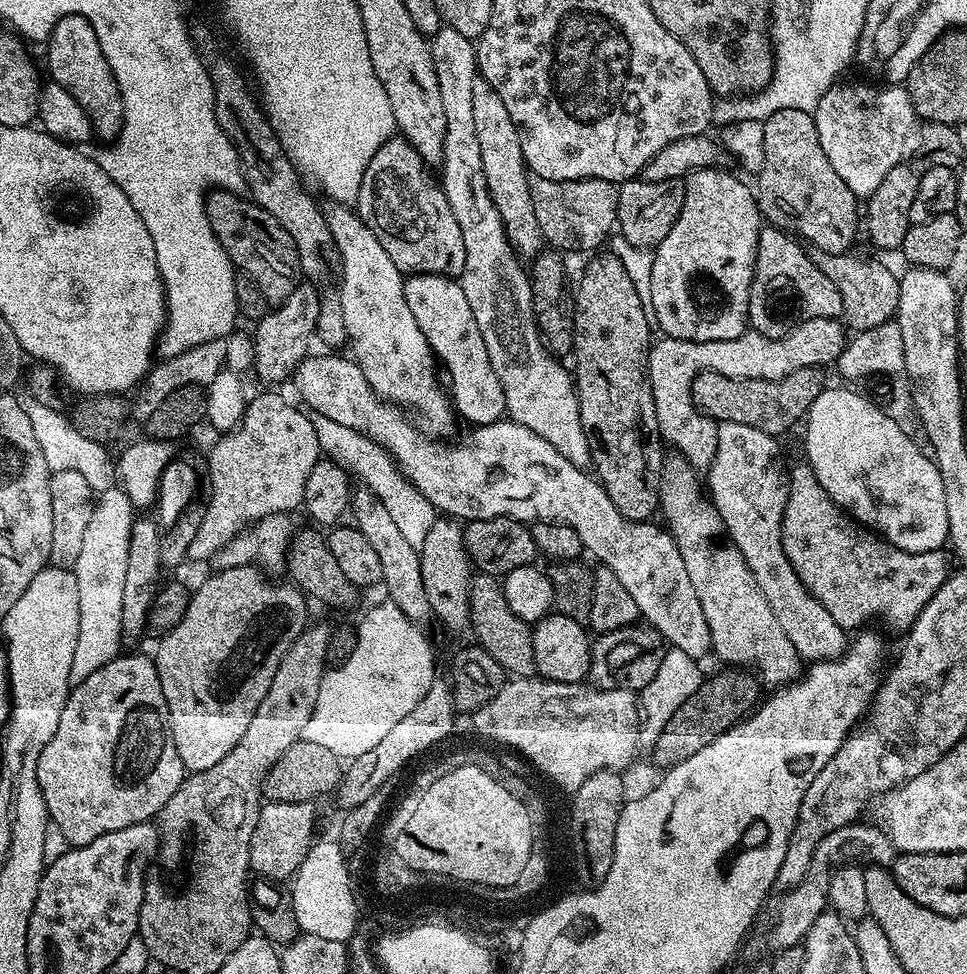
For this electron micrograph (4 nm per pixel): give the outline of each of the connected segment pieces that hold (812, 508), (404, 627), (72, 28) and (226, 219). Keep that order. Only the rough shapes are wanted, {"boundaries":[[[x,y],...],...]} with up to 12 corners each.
{"boundaries":[[[804,462],[782,548],[846,630],[907,633],[947,551],[895,548],[841,512]],[[396,604],[325,671],[303,740],[355,758],[422,702],[436,656]],[[84,16],[46,41],[51,83],[77,99],[97,137],[115,141],[124,107]],[[209,192],[206,218],[232,267],[283,305],[294,238],[251,199]]]}

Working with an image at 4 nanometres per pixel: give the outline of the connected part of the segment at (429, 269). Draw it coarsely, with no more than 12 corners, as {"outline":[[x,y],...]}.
{"outline":[[403,136],[370,158],[354,211],[402,274],[459,278],[466,242]]}

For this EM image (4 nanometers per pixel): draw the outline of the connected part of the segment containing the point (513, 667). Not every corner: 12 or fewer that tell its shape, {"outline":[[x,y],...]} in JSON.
{"outline":[[476,574],[470,628],[516,678],[537,675],[532,628],[506,606],[501,581]]}

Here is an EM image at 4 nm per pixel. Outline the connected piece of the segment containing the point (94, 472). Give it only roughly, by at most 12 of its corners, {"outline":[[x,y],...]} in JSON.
{"outline":[[26,407],[53,472],[74,470],[93,493],[117,483],[105,445],[64,412]]}

